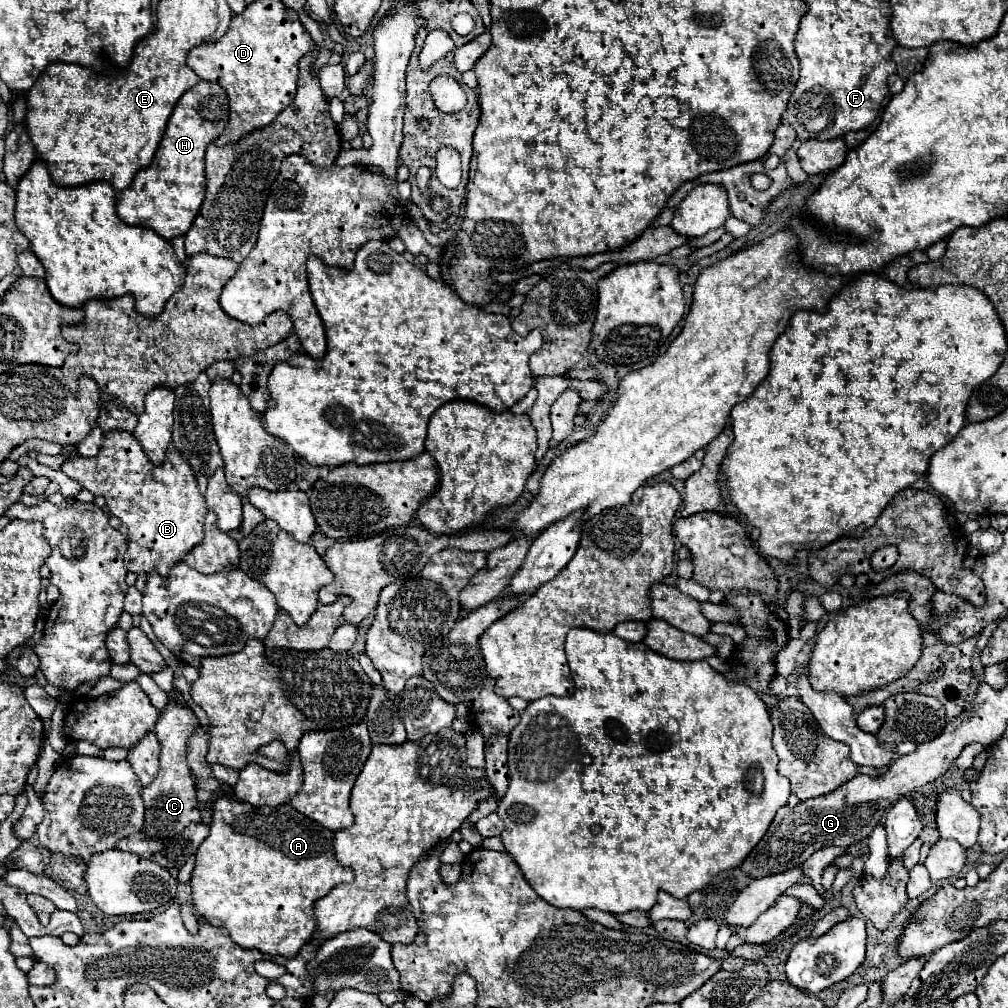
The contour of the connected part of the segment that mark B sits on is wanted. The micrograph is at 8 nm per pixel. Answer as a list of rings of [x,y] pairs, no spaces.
[[[125,431],[105,433],[103,447],[95,459],[79,457],[63,461],[61,471],[81,483],[93,495],[105,497],[111,515],[127,525],[129,549],[125,553],[125,567],[131,573],[159,573],[169,577],[169,571],[183,561],[183,557],[203,541],[203,521],[207,505],[199,493],[197,479],[189,471],[189,463],[169,447],[161,467],[149,463],[137,439]]]

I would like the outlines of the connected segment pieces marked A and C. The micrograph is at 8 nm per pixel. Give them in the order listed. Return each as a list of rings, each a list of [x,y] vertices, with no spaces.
[[[221,797],[213,805],[211,833],[197,849],[191,889],[197,915],[209,919],[209,923],[217,927],[227,927],[231,939],[239,947],[289,959],[295,957],[307,941],[311,941],[317,929],[317,919],[313,915],[315,901],[325,897],[335,885],[351,883],[353,879],[353,869],[341,865],[335,859],[333,831],[313,823],[291,805],[253,809],[247,803],[239,803],[237,799]]]
[[[167,667],[159,673],[153,673],[151,677],[170,698],[168,698],[168,706],[161,713],[161,719],[157,721],[157,727],[155,727],[157,739],[161,741],[161,771],[159,771],[157,779],[149,787],[145,787],[141,793],[145,807],[147,807],[143,831],[149,837],[173,837],[173,835],[181,833],[189,823],[201,821],[201,809],[199,809],[199,803],[195,797],[195,783],[193,783],[191,771],[187,767],[187,741],[189,741],[191,733],[199,727],[199,721],[193,715],[191,707],[185,707],[174,699],[172,688],[174,671],[171,667]]]

